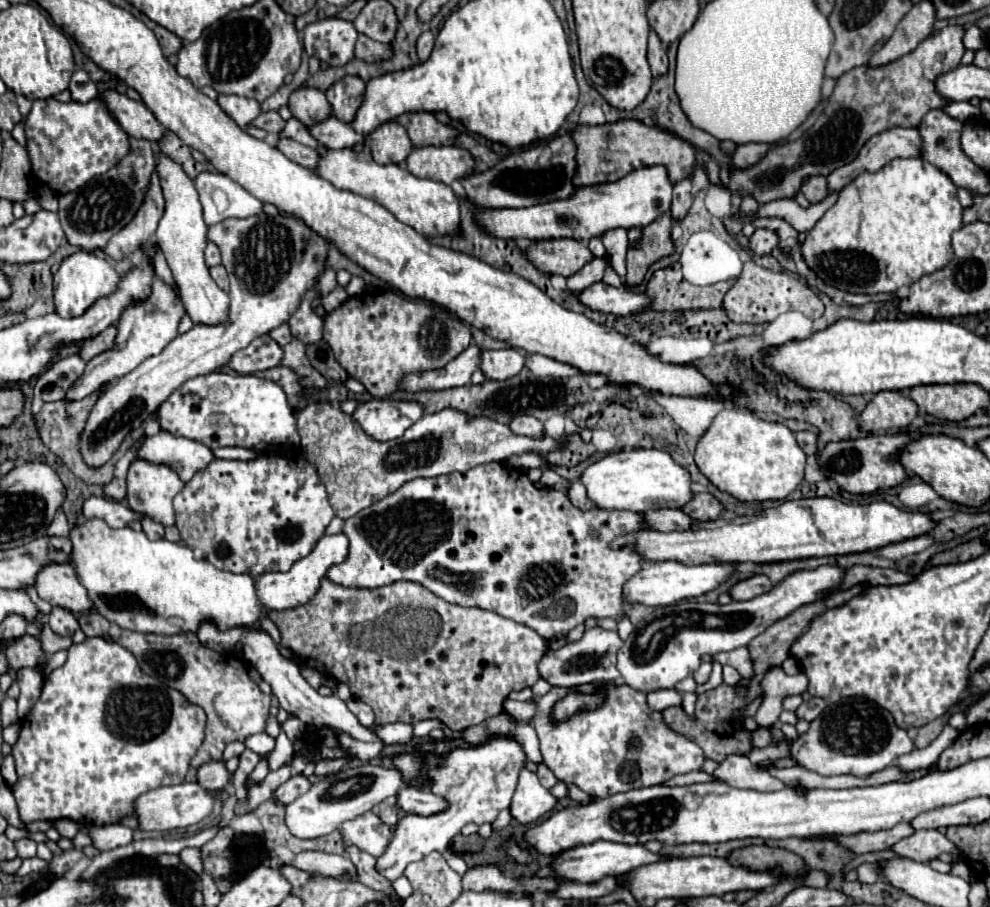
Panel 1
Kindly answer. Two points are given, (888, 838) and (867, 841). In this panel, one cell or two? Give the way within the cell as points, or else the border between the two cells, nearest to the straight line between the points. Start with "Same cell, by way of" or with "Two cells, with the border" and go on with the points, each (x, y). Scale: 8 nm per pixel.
Same cell, by way of (878, 839)

